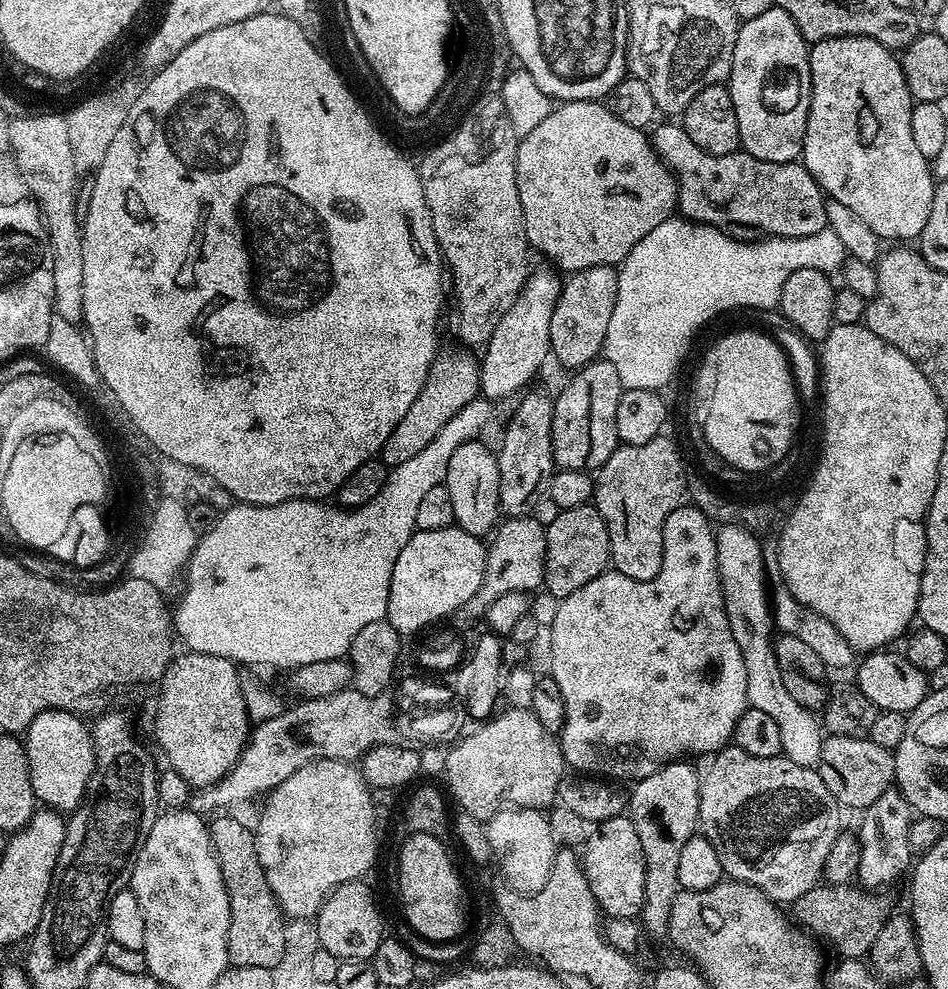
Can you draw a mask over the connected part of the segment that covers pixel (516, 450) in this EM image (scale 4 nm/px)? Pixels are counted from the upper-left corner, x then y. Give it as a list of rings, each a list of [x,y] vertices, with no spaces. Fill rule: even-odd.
[[[533,390],[521,395],[523,398],[513,412],[496,452],[500,511],[509,519],[531,515],[538,499],[545,495],[548,483],[554,475],[553,399],[550,394],[548,396],[540,390]]]

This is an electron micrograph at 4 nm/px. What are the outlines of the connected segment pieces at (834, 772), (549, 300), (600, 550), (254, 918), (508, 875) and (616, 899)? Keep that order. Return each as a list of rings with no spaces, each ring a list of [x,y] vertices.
[[[829,735],[820,751],[818,771],[822,782],[826,782],[826,790],[830,790],[837,804],[845,809],[863,810],[893,785],[896,779],[896,758],[893,749],[878,746],[878,742],[873,740]]]
[[[551,267],[548,268],[541,272],[533,271],[529,275],[524,289],[518,298],[514,298],[514,306],[502,314],[502,322],[498,322],[494,334],[483,345],[484,356],[479,357],[480,396],[485,400],[499,402],[516,391],[519,393],[527,389],[532,384],[530,382],[535,378],[536,371],[550,360],[550,322],[559,300],[562,280]]]
[[[595,503],[579,504],[563,509],[557,517],[549,519],[544,529],[546,534],[546,562],[544,563],[543,591],[565,600],[574,590],[582,590],[586,582],[594,582],[602,573],[609,571],[610,534],[602,514],[598,514]]]
[[[220,814],[216,821],[208,824],[210,842],[214,850],[214,858],[218,862],[218,870],[222,870],[222,882],[226,886],[226,894],[230,902],[230,926],[228,927],[228,963],[233,968],[238,966],[262,966],[275,968],[286,950],[286,917],[280,904],[266,882],[266,874],[262,874],[262,862],[258,862],[256,849],[256,834],[236,816]]]
[[[505,806],[488,818],[484,827],[484,838],[490,842],[493,859],[507,884],[520,896],[532,895],[544,889],[556,860],[558,842],[543,811]]]
[[[621,814],[597,823],[583,845],[582,863],[590,890],[605,917],[630,919],[641,915],[646,865],[642,842],[638,842],[638,830],[634,830],[631,816]]]

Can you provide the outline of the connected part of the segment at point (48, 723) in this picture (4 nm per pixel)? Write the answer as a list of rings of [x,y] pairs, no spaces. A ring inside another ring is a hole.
[[[51,708],[30,722],[22,740],[30,766],[30,786],[34,786],[37,801],[61,814],[71,814],[82,803],[96,765],[89,725],[80,720],[75,712]]]

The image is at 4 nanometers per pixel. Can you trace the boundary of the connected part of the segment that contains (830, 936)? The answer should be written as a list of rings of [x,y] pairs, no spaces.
[[[851,883],[819,884],[793,901],[790,912],[801,927],[819,939],[824,938],[839,953],[839,957],[861,959],[871,951],[878,931],[891,915],[890,904],[882,896]]]

